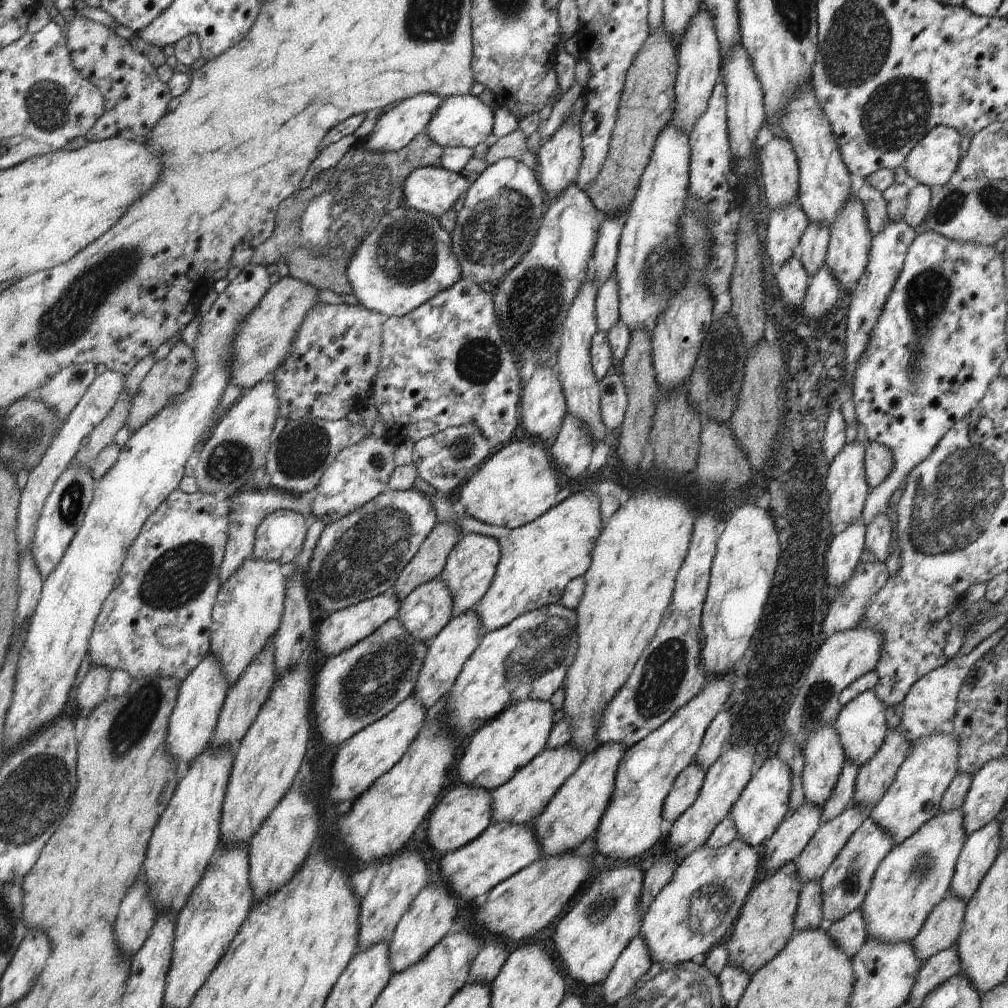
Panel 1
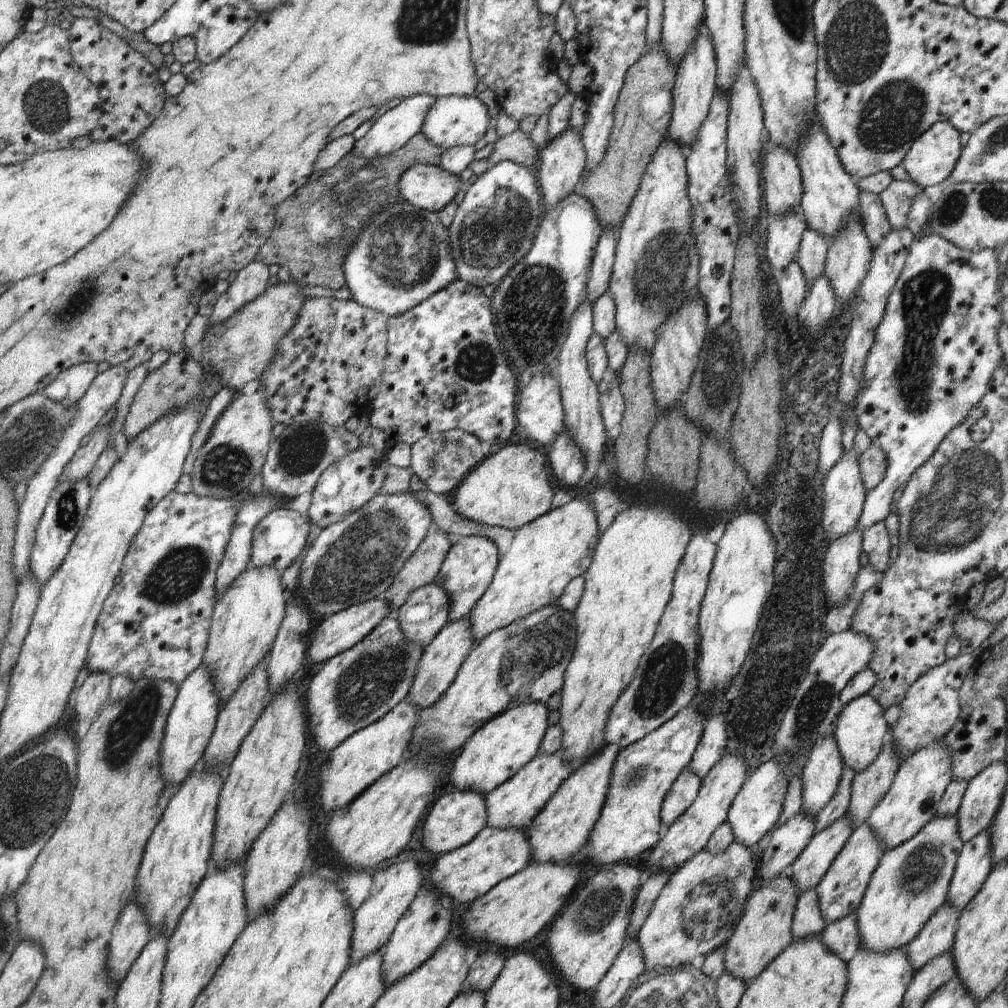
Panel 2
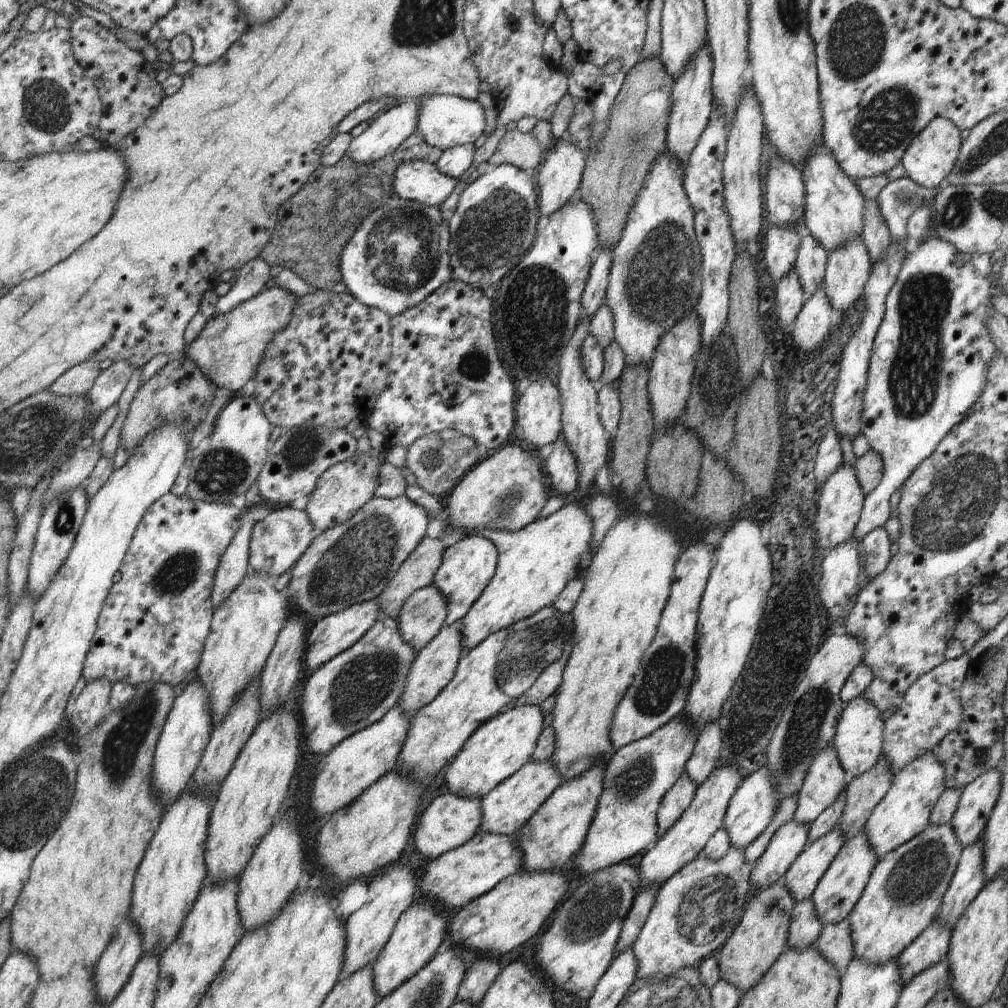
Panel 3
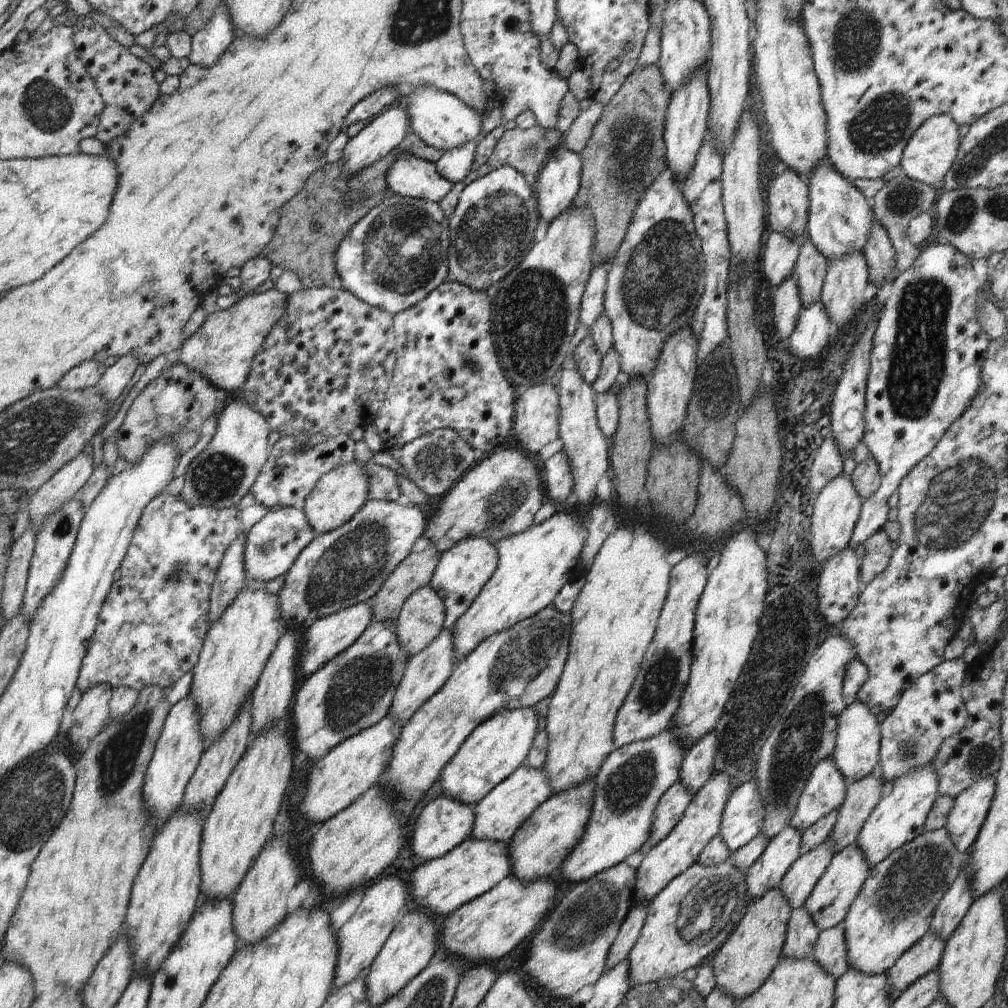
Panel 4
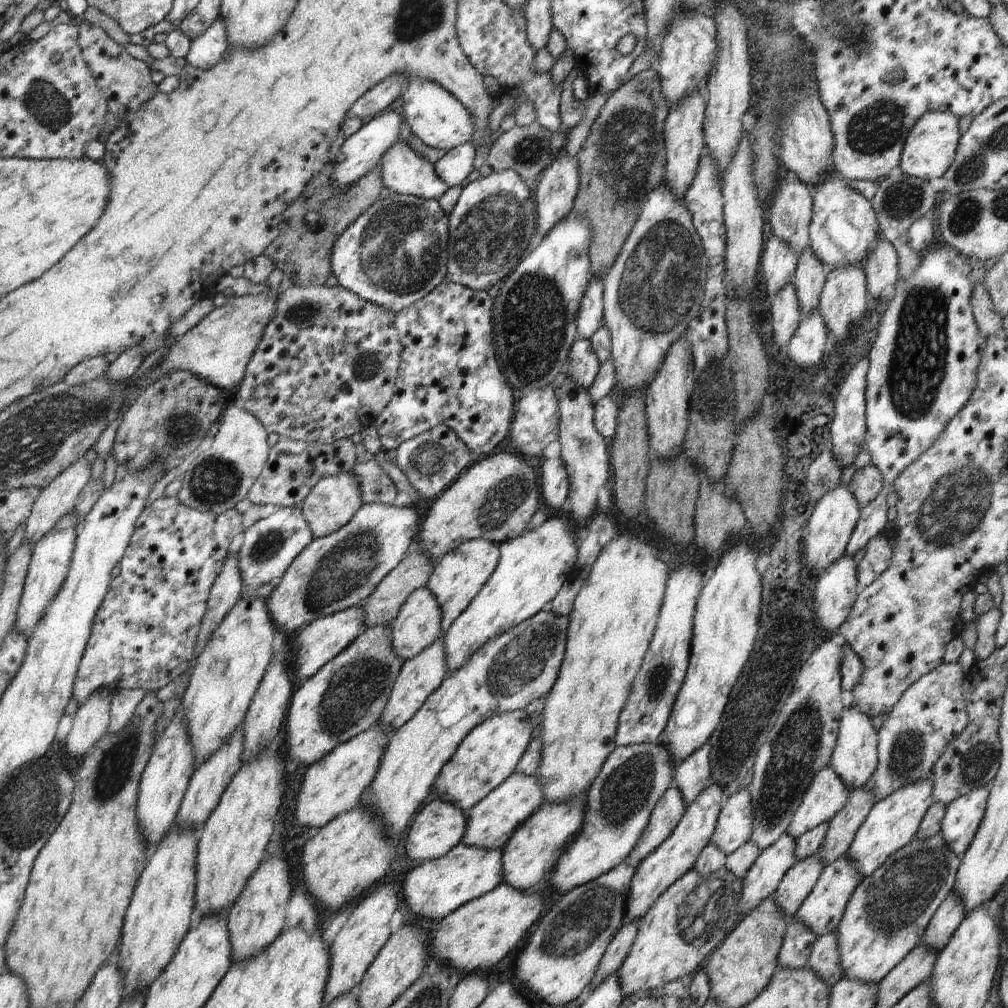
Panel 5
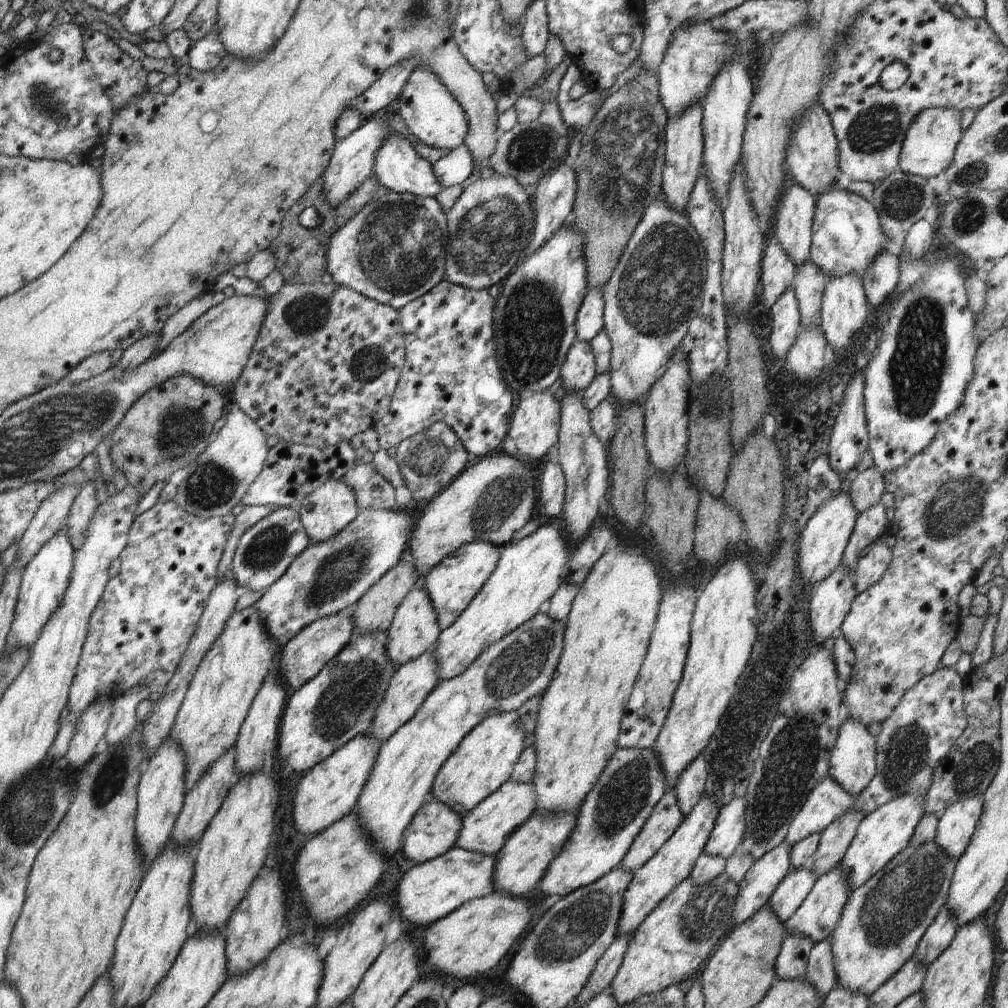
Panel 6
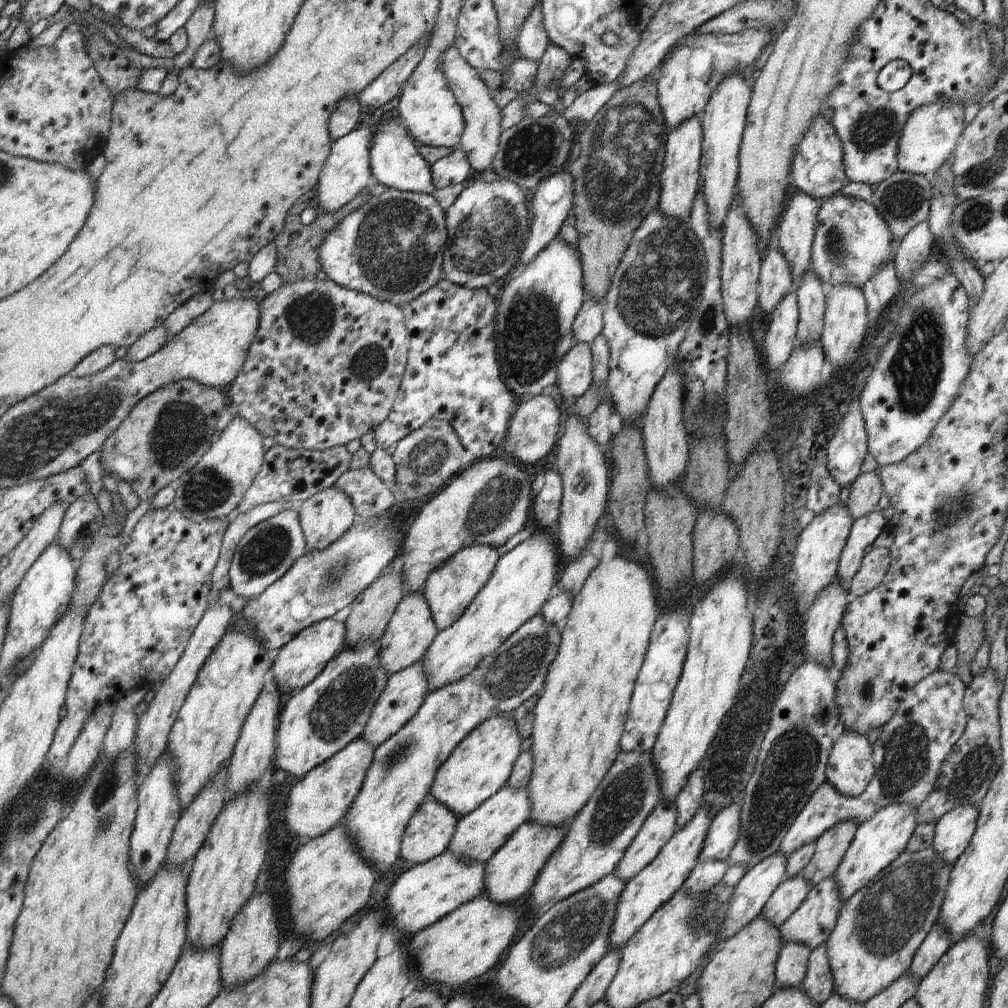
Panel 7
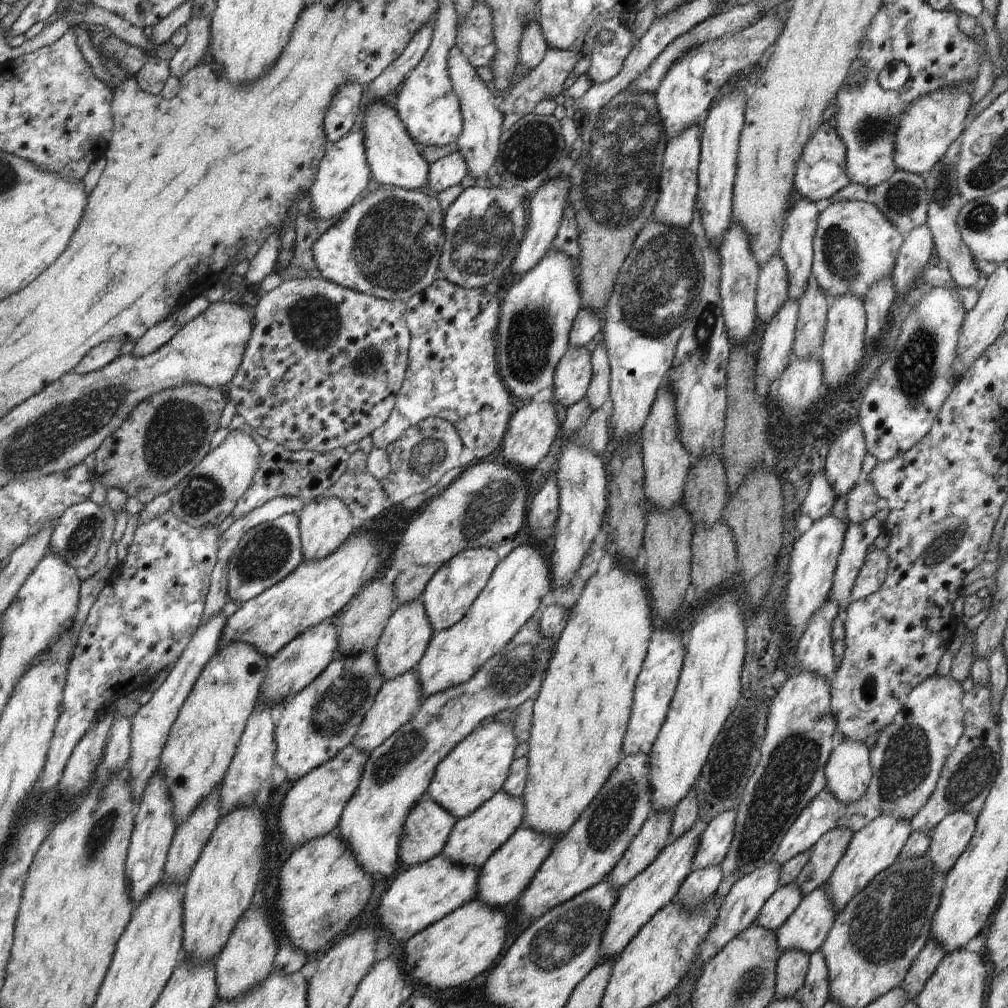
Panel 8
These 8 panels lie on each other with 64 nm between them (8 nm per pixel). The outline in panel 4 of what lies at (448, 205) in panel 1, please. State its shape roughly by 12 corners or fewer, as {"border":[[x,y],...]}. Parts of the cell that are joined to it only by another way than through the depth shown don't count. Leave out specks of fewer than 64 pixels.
{"border":[[404,151],[385,179],[397,195],[437,203],[454,186]]}

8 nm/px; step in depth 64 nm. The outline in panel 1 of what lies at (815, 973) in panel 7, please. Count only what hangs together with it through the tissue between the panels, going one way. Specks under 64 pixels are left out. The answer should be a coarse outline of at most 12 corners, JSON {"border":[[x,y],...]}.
{"border":[[861,910],[831,923],[827,935],[852,958],[867,940]]}

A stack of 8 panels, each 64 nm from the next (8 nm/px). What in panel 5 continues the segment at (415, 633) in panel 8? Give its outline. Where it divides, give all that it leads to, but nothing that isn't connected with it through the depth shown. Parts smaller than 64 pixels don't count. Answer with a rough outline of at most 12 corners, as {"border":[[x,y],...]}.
{"border":[[428,587],[412,591],[391,626],[403,661],[443,636],[441,610]]}

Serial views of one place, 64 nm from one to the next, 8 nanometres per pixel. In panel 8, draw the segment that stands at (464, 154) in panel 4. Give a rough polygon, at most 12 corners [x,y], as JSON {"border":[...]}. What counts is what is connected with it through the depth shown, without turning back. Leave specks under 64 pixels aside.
{"border":[[460,152],[429,166],[428,191],[457,186],[468,174]]}

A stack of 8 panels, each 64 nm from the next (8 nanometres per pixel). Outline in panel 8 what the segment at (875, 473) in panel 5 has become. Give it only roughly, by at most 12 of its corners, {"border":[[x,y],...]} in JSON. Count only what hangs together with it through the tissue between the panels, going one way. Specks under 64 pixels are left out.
{"border":[[862,477],[846,500],[847,520],[860,524],[877,514],[874,486]]}

